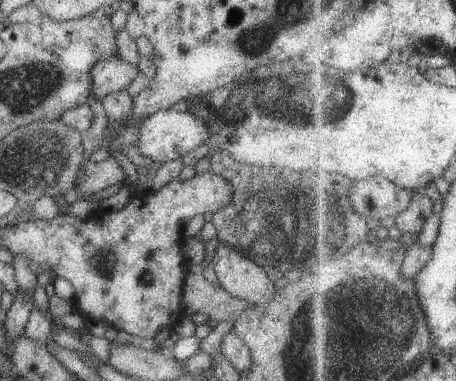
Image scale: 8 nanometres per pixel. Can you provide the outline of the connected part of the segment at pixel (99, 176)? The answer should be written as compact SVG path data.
M110 157L105 161L85 163L85 177L80 186L76 187L85 196L106 189L113 185L124 185L127 175L122 170L116 158Z

